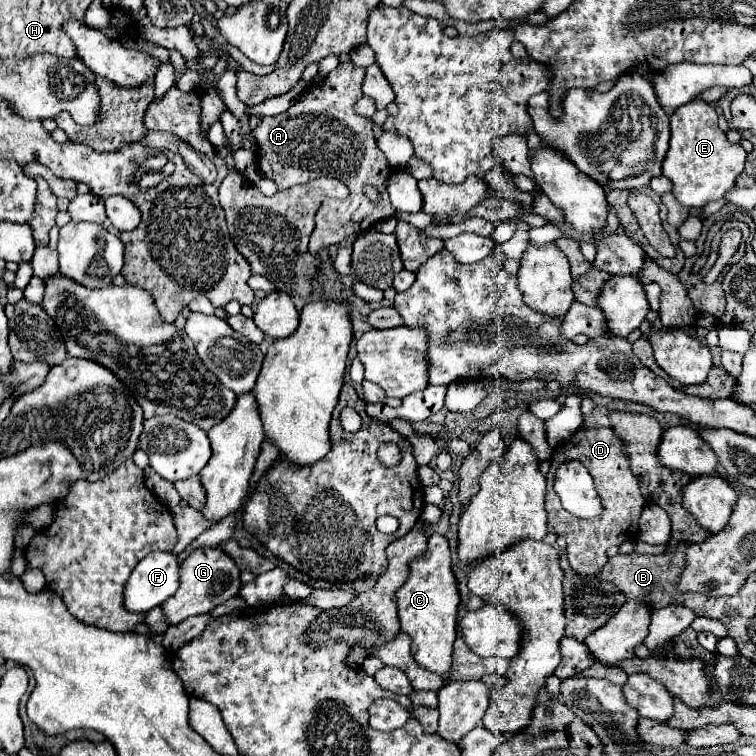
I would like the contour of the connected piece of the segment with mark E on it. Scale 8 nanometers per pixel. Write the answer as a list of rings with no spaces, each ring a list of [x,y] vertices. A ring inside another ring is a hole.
[[[692,100],[678,108],[670,116],[670,150],[662,164],[662,174],[672,180],[672,194],[680,204],[700,208],[712,200],[720,200],[744,170],[746,150],[740,144],[732,144],[718,128],[718,114],[712,104],[704,100]]]

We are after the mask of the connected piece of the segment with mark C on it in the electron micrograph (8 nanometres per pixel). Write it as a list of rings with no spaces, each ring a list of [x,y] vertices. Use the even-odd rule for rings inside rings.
[[[432,534],[428,538],[428,550],[410,564],[410,576],[404,582],[404,586],[396,592],[396,598],[402,630],[412,638],[412,656],[422,668],[442,676],[442,682],[446,684],[450,680],[452,670],[460,592],[456,576],[452,572],[450,546],[442,534]]]

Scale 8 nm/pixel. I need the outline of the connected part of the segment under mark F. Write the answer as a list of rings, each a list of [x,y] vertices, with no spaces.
[[[150,552],[126,582],[124,606],[130,612],[148,612],[160,606],[178,590],[178,572],[180,562],[174,552]]]

